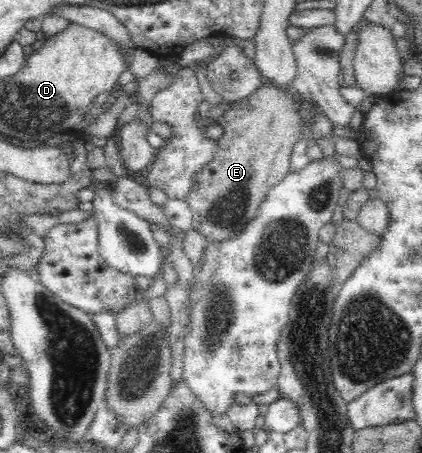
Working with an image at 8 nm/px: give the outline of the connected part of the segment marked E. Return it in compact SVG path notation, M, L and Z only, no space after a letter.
M267 79L247 98L232 102L230 108L218 118L223 134L216 140L217 150L211 162L192 178L192 187L184 198L193 211L191 228L201 232L207 241L222 241L238 235L257 214L268 190L292 171L290 157L294 144L305 136L301 131L303 118L297 107L301 102L301 96L291 88L291 84L281 87Z

